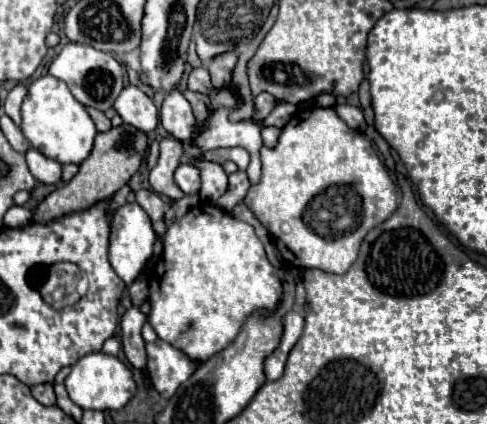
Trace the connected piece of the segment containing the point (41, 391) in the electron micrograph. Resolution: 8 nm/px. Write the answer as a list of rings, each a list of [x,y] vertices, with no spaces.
[[[48,382],[32,386],[32,396],[34,396],[40,404],[46,404],[46,406],[54,406],[54,404],[56,404],[54,388],[52,388],[52,384],[48,384]]]

